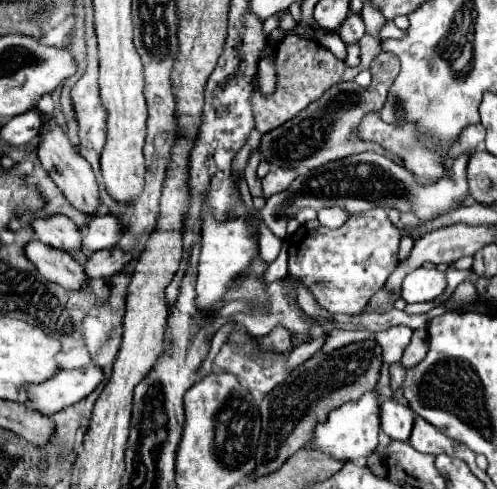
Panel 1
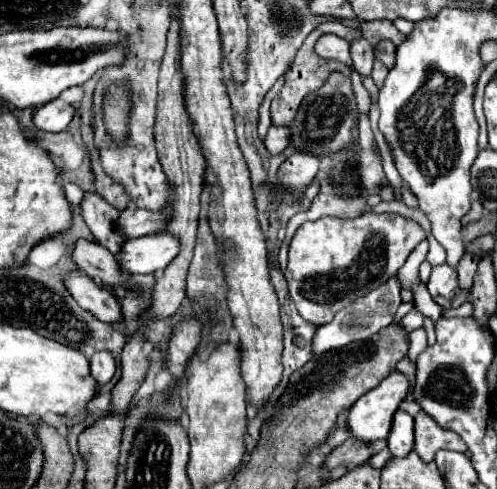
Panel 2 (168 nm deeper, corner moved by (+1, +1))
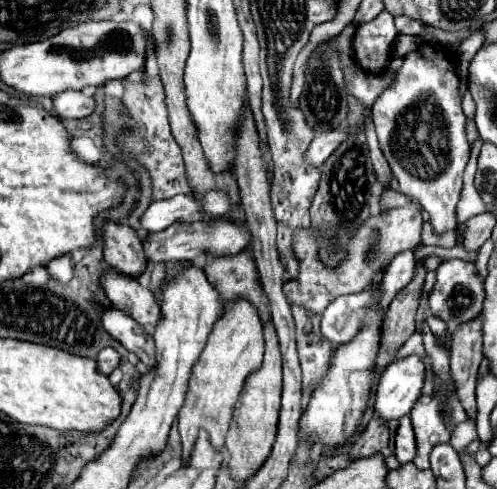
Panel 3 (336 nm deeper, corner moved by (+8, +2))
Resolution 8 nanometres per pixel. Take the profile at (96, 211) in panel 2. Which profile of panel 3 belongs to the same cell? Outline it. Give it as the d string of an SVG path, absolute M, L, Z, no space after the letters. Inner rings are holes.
M106 223L104 261L114 271L128 277L138 277L148 267L148 259L144 255L140 235L132 227L120 223Z

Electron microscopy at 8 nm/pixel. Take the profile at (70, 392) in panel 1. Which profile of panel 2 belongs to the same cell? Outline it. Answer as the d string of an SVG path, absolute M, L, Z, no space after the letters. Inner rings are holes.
M99 352L91 358L91 376L99 386L107 384L115 376L115 358L111 352Z

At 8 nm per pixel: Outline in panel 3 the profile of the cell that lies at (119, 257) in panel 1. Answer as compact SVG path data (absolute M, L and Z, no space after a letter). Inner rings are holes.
M196 221L196 223L176 223L164 231L150 233L144 241L144 251L148 255L148 261L194 261L198 255L212 253L212 255L236 255L250 247L252 233L244 225L238 227L236 221Z

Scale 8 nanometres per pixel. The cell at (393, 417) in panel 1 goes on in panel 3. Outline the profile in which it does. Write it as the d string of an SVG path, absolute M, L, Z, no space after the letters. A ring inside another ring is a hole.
M402 417L396 433L396 457L400 463L410 463L416 457L416 437L412 431L410 417Z

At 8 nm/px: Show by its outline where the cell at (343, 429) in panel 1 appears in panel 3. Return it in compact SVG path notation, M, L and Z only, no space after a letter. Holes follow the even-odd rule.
M418 355L394 359L378 381L376 415L386 421L408 415L424 387L426 363Z

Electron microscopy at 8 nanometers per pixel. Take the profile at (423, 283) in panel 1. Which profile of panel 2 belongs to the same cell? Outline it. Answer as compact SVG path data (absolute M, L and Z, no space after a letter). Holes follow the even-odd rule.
M447 264L433 268L431 278L427 280L427 288L441 308L457 308L469 298L469 292L463 292L457 284L457 272Z

